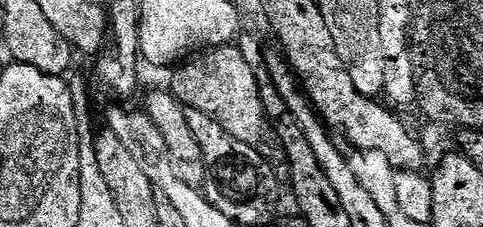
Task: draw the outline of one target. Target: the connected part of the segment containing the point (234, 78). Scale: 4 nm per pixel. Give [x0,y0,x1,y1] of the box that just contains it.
[169,45,288,164]

